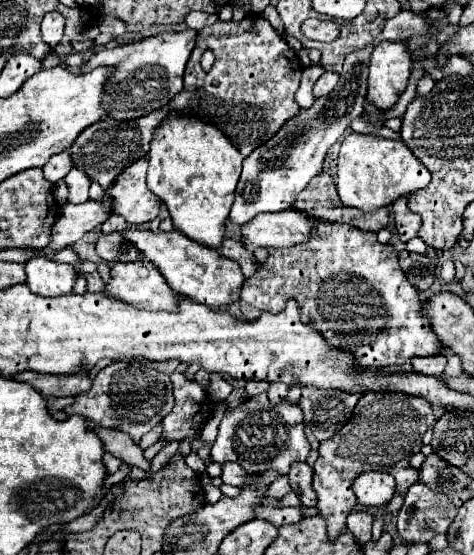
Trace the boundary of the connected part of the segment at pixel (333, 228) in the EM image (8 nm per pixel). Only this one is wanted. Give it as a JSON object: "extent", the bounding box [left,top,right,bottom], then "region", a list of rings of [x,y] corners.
{"extent":[241,222,441,368],"region":[[[321,222],[317,236],[307,244],[269,248],[267,260],[259,262],[255,274],[247,278],[241,288],[241,312],[247,320],[253,320],[263,310],[283,310],[287,298],[299,300],[303,318],[313,322],[317,330],[329,340],[329,344],[351,352],[355,362],[363,368],[383,368],[393,364],[403,366],[411,356],[431,356],[431,352],[439,352],[441,348],[437,336],[429,328],[429,322],[419,314],[419,292],[403,276],[403,270],[397,264],[397,250],[391,244],[381,244],[375,232],[367,232],[349,224]]]}

